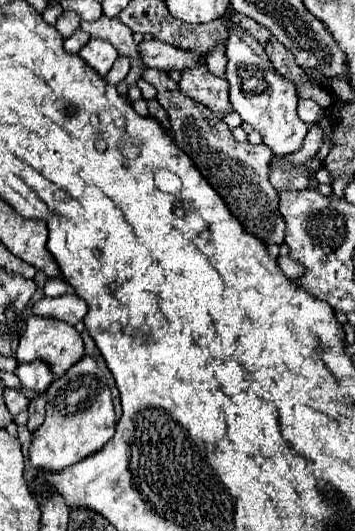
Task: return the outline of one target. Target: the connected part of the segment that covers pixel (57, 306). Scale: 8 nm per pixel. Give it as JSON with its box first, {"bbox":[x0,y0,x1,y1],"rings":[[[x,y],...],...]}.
{"bbox":[30,293,88,325],"rings":[[[66,293],[62,297],[42,297],[30,309],[32,315],[60,319],[70,325],[80,321],[86,315],[86,311],[88,311],[88,307],[86,307],[84,299],[78,299],[78,295],[74,295],[74,293]]]}

